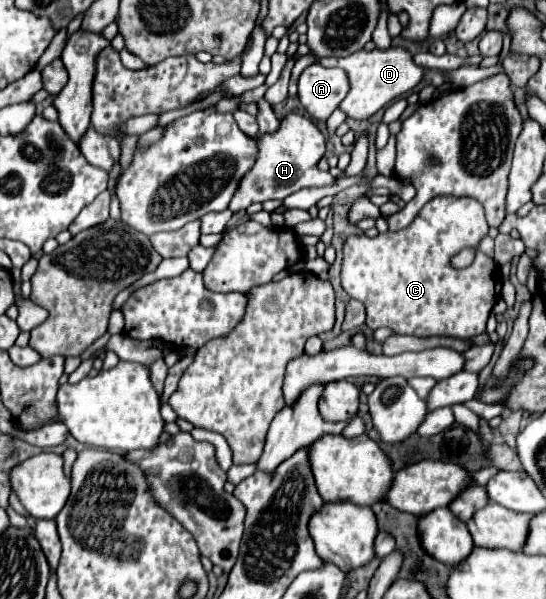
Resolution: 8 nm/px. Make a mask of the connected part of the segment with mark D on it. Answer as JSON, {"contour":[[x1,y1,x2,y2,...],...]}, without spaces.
{"contour":[[391,47,387,51,359,51,349,57,339,57,339,59,329,59,335,61,333,67,347,69,349,77,349,93,339,105,339,109,351,117,351,119,367,119,373,113,377,113,381,107,391,103,395,97,411,91,423,77,423,69,417,67,411,59,411,53,407,53,401,47]]}

